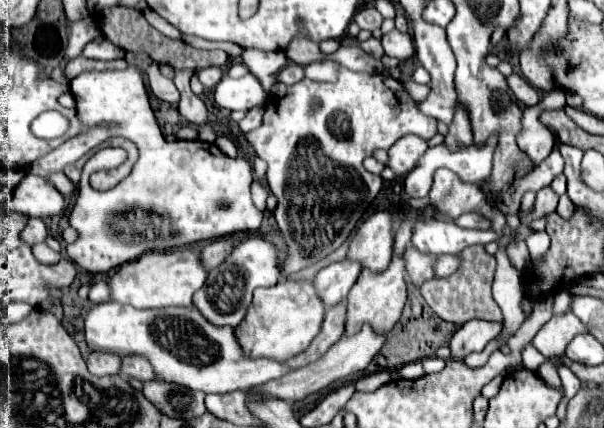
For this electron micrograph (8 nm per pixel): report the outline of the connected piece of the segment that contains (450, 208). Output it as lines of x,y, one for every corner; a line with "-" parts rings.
439,168
435,172
429,198
437,204
441,214
447,214
449,218
459,218
463,212
473,212
473,210
483,214
493,222
493,230
499,236
503,236
505,216
495,206
495,202
489,200
483,192
473,190
473,186
465,186
451,170

